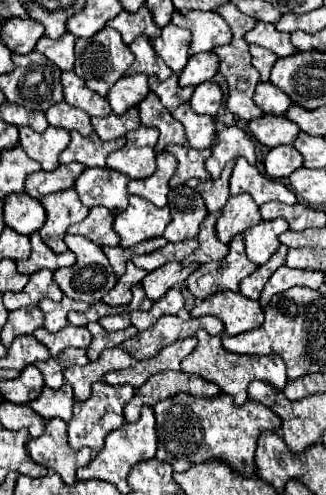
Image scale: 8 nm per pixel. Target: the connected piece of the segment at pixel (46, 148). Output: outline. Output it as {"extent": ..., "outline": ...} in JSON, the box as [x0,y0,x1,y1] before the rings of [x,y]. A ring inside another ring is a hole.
{"extent":[19,127,69,171],"outline":[[[19,127],[19,145],[23,137],[25,153],[39,161],[43,171],[55,171],[59,167],[59,155],[69,145],[69,133],[65,129],[49,127],[43,133],[37,133],[29,127]]]}

